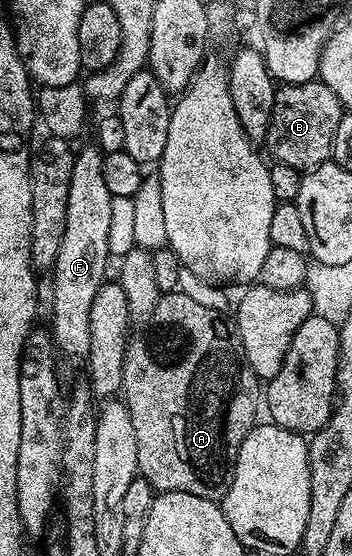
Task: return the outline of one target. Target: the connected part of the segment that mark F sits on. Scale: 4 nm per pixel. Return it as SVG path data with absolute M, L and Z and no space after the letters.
M96 145L78 147L72 165L72 185L68 185L68 213L64 221L64 241L60 241L60 253L56 253L56 261L52 268L55 279L53 290L53 312L48 320L54 345L59 356L67 355L70 359L85 360L90 353L92 333L88 329L88 317L92 313L92 301L96 301L96 293L107 282L106 262L112 259L110 253L110 229L112 227L112 201L114 196L108 193L108 185L104 181L103 152Z

